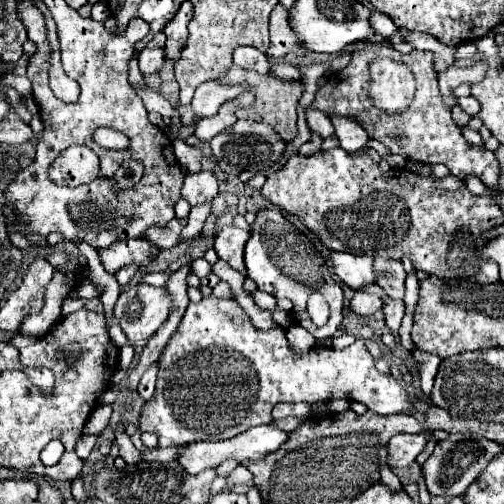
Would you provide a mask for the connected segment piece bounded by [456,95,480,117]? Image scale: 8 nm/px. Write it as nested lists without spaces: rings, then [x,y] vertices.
[[[470,95],[470,97],[460,97],[460,99],[456,99],[456,105],[460,105],[462,111],[466,111],[470,117],[474,117],[474,115],[478,113],[478,109],[480,109],[478,101],[476,101],[472,95]]]

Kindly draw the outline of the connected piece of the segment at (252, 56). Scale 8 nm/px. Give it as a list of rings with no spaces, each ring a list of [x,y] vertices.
[[[250,45],[238,47],[234,51],[234,65],[242,67],[242,69],[252,69],[252,71],[258,71],[258,73],[270,71],[270,63],[268,63],[266,55],[262,51],[258,51],[256,47],[250,47]]]

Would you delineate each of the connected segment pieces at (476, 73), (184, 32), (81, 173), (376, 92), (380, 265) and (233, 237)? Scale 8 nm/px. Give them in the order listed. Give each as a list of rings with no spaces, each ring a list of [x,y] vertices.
[[[478,63],[478,65],[472,65],[472,67],[453,65],[446,71],[442,71],[438,75],[438,81],[440,81],[440,93],[444,95],[448,107],[454,107],[454,95],[452,95],[454,87],[458,87],[462,83],[481,81],[484,73],[486,73],[486,65],[484,63]]]
[[[184,1],[180,5],[180,11],[174,15],[174,19],[164,27],[164,33],[166,33],[166,45],[164,45],[166,59],[170,59],[170,61],[180,59],[182,49],[186,47],[186,41],[188,41],[190,17],[192,17],[192,5],[190,5],[190,1]]]
[[[76,145],[76,149],[70,147],[59,155],[58,162],[50,167],[50,179],[58,185],[82,185],[98,177],[98,169],[98,157],[90,149]]]
[[[388,58],[375,59],[370,63],[370,73],[370,97],[374,105],[390,113],[398,113],[408,107],[416,85],[412,73],[403,63]]]
[[[374,259],[374,269],[376,269],[376,283],[388,293],[392,299],[404,299],[404,279],[406,271],[400,261],[394,259]]]
[[[234,225],[220,229],[214,239],[214,249],[216,249],[218,257],[222,261],[226,261],[230,267],[238,269],[242,275],[246,275],[242,253],[244,253],[248,239],[250,239],[250,231],[234,227]]]

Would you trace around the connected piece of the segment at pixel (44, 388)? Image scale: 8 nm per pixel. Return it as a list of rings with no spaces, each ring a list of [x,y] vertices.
[[[26,369],[30,381],[44,394],[51,394],[55,385],[55,377],[49,369]]]

